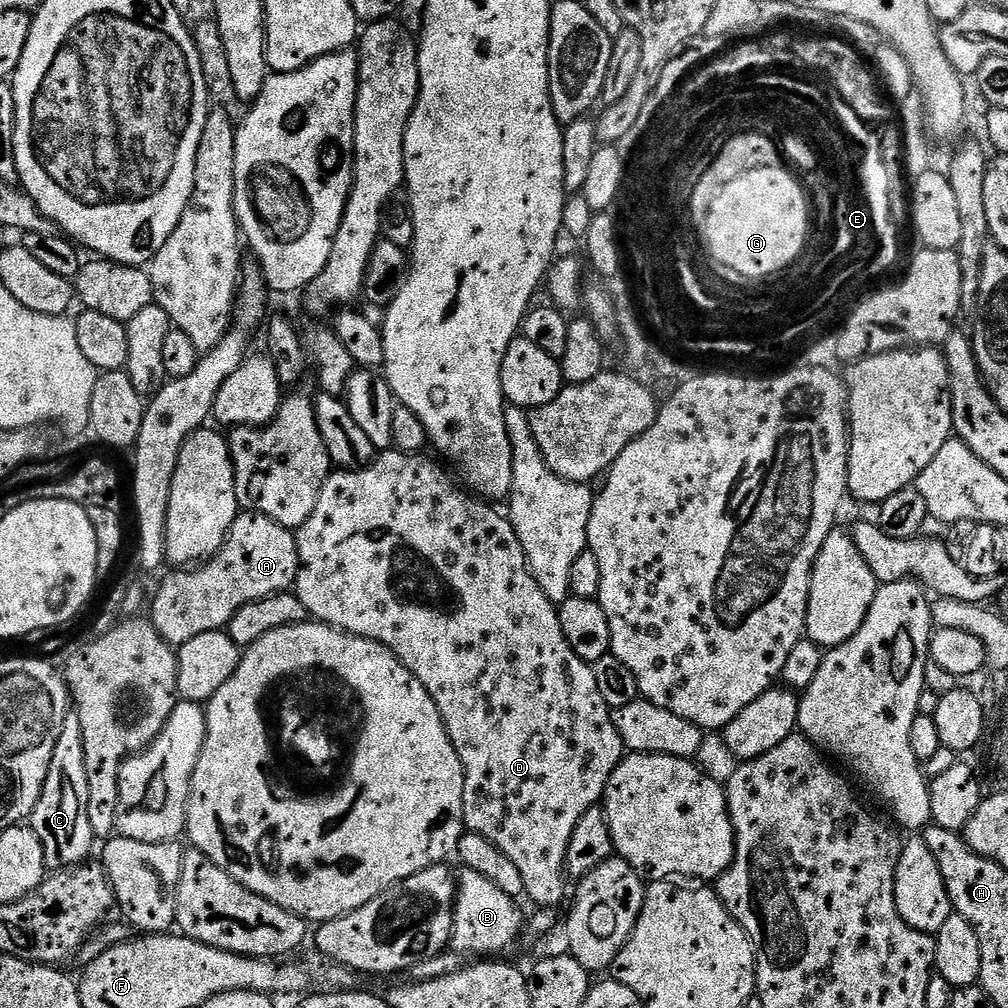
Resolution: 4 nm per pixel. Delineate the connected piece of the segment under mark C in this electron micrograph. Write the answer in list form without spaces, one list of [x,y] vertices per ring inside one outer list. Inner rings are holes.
[[[68,714],[56,734],[54,754],[46,770],[46,782],[30,817],[32,833],[42,848],[45,869],[71,868],[89,859],[88,851],[94,845],[94,837],[88,821],[87,787],[81,726],[74,714]]]

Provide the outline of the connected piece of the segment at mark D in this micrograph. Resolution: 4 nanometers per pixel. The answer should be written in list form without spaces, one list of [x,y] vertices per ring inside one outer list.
[[[384,450],[367,466],[355,470],[336,470],[329,475],[318,494],[314,514],[310,514],[310,518],[306,518],[304,525],[295,533],[300,573],[296,576],[294,594],[313,621],[389,648],[404,668],[418,678],[420,685],[435,702],[450,742],[464,767],[462,806],[465,829],[471,835],[486,838],[498,846],[498,850],[502,850],[502,854],[514,862],[518,874],[522,874],[524,896],[532,899],[537,909],[552,910],[557,907],[555,904],[564,900],[564,863],[566,850],[570,846],[570,834],[574,834],[574,826],[578,826],[580,819],[603,801],[604,788],[610,774],[614,774],[624,759],[626,749],[612,721],[613,713],[602,702],[602,694],[598,694],[598,682],[594,682],[592,665],[570,650],[570,642],[566,642],[566,634],[562,634],[557,605],[552,604],[546,594],[542,594],[538,582],[532,577],[522,542],[518,542],[518,534],[512,528],[511,519],[503,515],[500,517],[492,509],[495,507],[473,498],[459,487],[456,489],[434,461],[424,458],[420,454]]]

